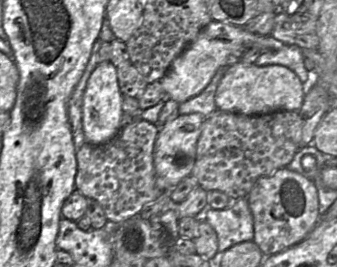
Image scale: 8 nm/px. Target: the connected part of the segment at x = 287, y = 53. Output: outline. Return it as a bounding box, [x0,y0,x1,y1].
[254,45,312,85]

